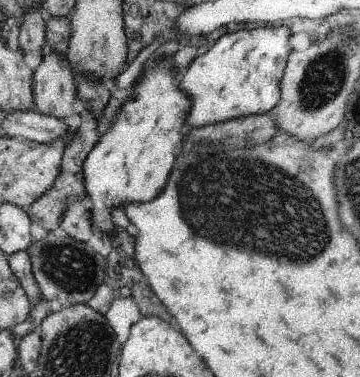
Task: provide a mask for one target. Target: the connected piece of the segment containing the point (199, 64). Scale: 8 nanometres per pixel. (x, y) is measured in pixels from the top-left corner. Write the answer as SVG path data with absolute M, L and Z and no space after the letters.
M262 26L262 28L252 28L252 30L240 30L234 34L224 34L218 38L208 50L200 52L188 68L180 72L178 78L178 88L190 96L192 108L188 114L188 126L192 128L204 128L236 118L248 118L248 116L260 116L260 114L270 114L272 108L280 102L280 80L286 70L286 62L290 52L288 40L292 32L288 26Z

